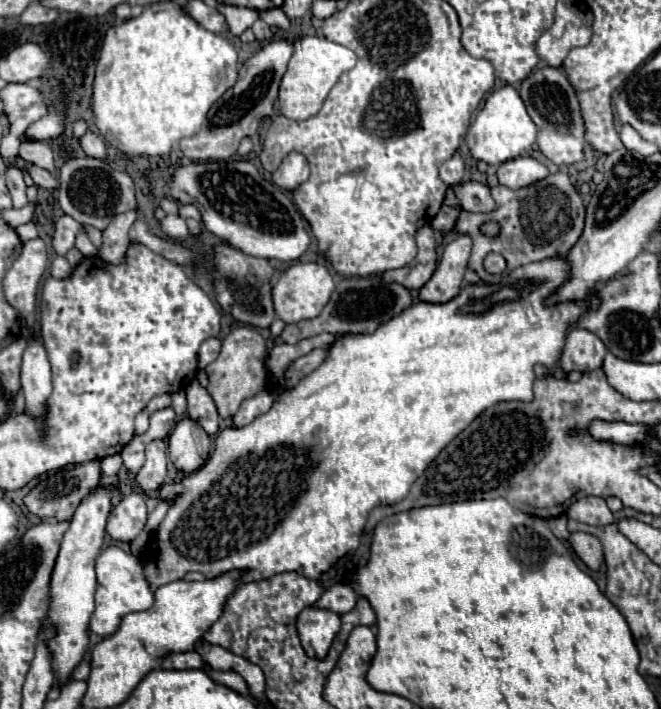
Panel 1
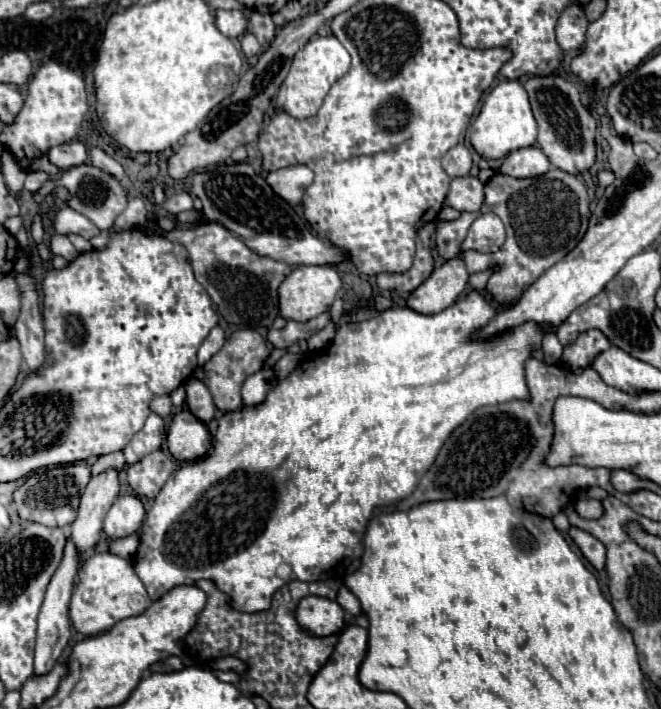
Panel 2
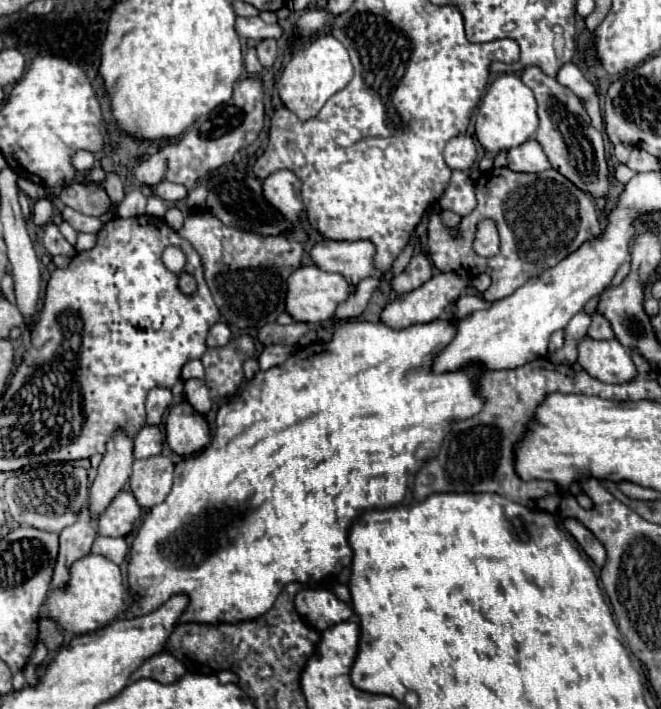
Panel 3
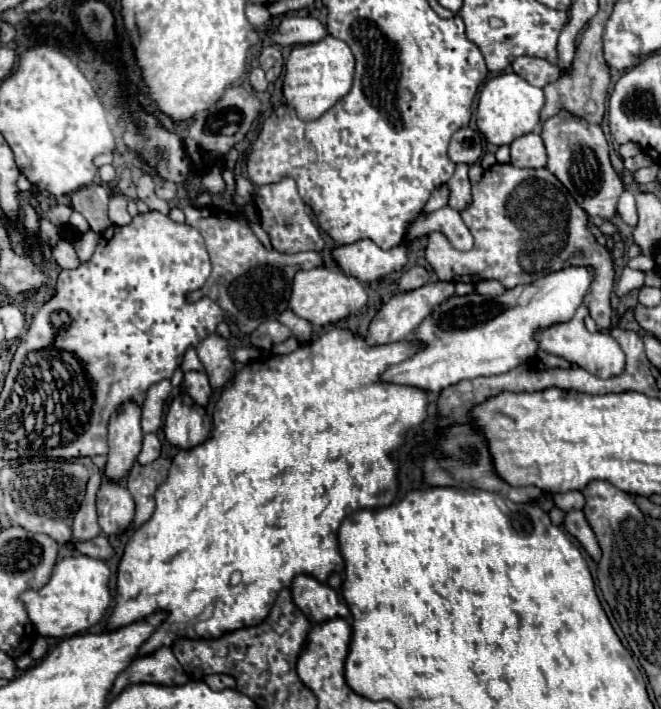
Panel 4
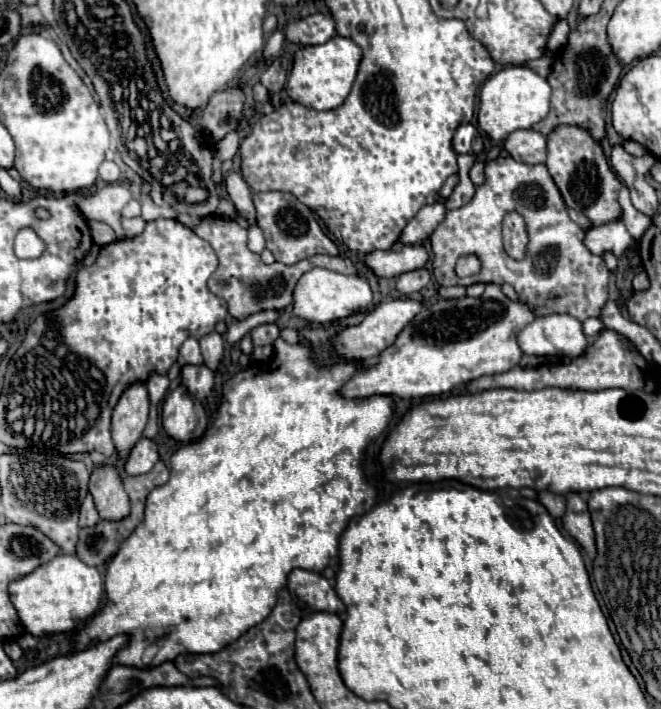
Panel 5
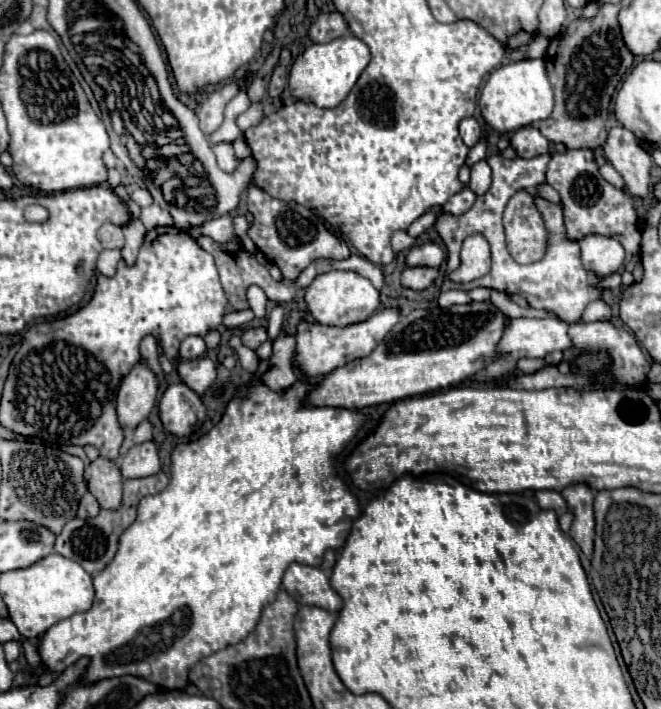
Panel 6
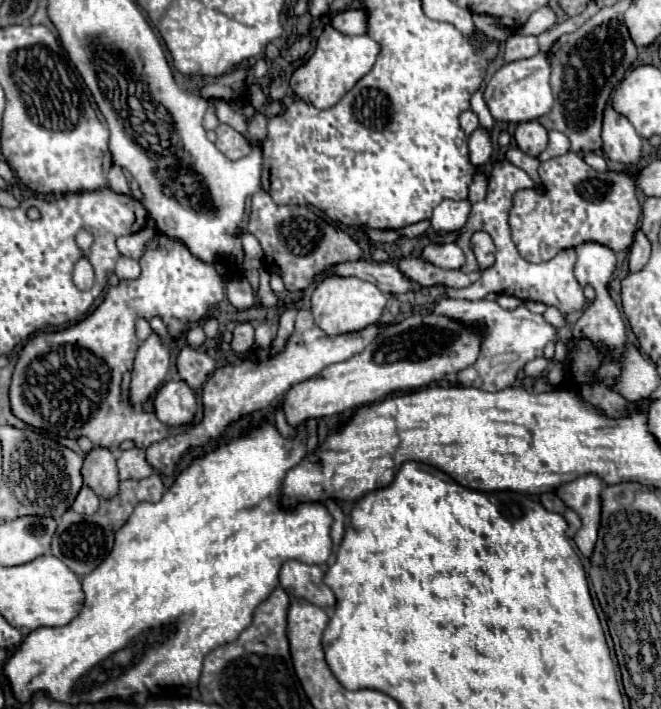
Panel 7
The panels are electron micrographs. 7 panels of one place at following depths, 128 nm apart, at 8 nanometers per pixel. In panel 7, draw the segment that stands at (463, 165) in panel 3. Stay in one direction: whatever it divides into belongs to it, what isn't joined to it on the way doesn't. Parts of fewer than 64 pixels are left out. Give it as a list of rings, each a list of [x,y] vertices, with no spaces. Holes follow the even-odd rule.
[[[466,110],[460,114],[460,126],[466,132],[466,136],[470,136],[476,128],[478,128],[478,116],[472,110]]]

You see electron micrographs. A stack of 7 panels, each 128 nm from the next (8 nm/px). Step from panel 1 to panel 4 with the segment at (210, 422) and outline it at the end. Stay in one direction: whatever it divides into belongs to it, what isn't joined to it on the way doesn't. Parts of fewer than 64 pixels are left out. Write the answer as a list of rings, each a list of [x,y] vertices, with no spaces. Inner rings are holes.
[[[186,372],[184,374],[184,388],[198,406],[208,404],[208,396],[212,390],[210,390],[208,376],[204,372]]]

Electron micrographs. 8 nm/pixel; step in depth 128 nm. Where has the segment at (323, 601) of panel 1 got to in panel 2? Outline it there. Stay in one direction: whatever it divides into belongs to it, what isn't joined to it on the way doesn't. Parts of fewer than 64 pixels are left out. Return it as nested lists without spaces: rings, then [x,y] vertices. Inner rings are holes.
[[[342,586],[340,590],[338,590],[338,596],[336,596],[336,602],[348,612],[348,614],[352,614],[352,616],[356,616],[356,614],[360,614],[362,612],[362,608],[360,608],[360,602],[356,600],[356,596],[346,588],[346,586]]]

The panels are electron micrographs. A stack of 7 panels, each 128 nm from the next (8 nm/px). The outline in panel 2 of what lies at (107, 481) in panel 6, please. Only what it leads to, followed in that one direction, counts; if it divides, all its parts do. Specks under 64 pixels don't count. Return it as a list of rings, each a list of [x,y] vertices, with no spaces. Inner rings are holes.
[[[132,494],[118,496],[104,518],[104,532],[112,540],[130,536],[140,530],[144,516],[146,516],[146,512],[144,512],[144,506],[138,496],[132,496]]]

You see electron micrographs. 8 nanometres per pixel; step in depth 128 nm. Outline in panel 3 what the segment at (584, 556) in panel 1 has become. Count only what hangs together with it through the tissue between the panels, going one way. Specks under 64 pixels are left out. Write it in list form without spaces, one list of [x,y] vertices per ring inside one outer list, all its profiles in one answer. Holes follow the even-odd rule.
[[[566,518],[564,520],[566,530],[576,538],[576,542],[582,546],[582,550],[590,556],[590,560],[602,568],[604,560],[606,560],[606,550],[604,546],[592,536],[592,532],[588,532],[588,528],[584,528],[576,518]]]

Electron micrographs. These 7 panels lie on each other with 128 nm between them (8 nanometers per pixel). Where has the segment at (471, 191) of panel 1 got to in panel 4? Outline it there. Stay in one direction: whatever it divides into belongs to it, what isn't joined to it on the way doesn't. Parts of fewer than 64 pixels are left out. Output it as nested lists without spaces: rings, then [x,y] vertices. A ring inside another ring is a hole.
[[[466,164],[456,166],[452,180],[448,180],[448,190],[450,190],[450,198],[448,198],[450,208],[454,208],[454,210],[468,208],[468,204],[472,202],[472,194],[470,194],[470,180],[468,180]]]

